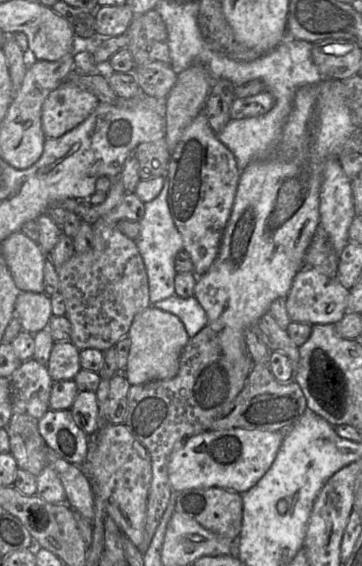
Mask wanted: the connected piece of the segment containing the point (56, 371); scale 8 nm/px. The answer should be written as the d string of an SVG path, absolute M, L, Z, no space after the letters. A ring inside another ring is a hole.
M71 341L55 342L47 369L54 382L73 380L81 369L80 350Z

